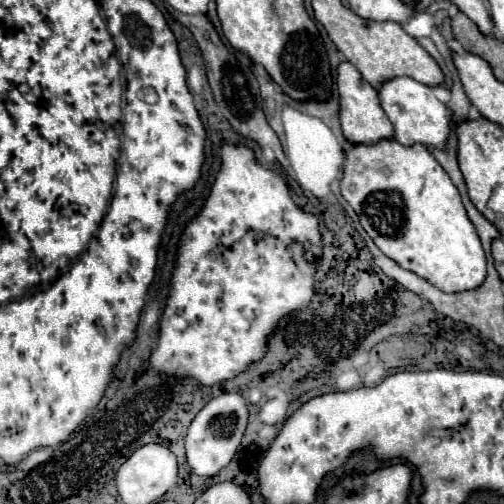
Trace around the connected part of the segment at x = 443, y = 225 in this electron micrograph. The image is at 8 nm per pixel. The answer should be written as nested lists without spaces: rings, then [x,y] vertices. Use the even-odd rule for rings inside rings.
[[[385,138],[369,146],[351,144],[351,148],[345,150],[341,194],[353,206],[361,226],[367,230],[379,250],[393,258],[399,266],[419,274],[421,278],[427,278],[443,292],[469,290],[485,280],[487,260],[475,226],[469,222],[469,216],[465,214],[459,192],[451,178],[423,144],[401,146],[393,138]]]

